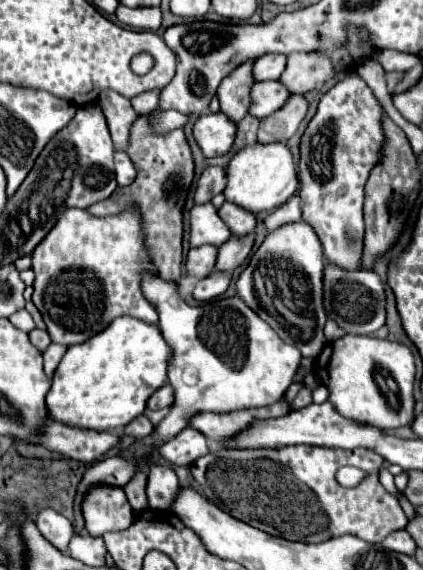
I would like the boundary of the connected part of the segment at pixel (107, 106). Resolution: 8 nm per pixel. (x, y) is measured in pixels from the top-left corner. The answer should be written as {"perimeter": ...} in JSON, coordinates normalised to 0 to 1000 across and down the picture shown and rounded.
{"perimeter":[[[241,160],[236,163],[236,184],[255,212],[255,226],[265,233],[265,247],[274,265],[298,265],[307,254],[307,219],[326,205],[326,198],[312,191],[307,177],[270,160]]]}

